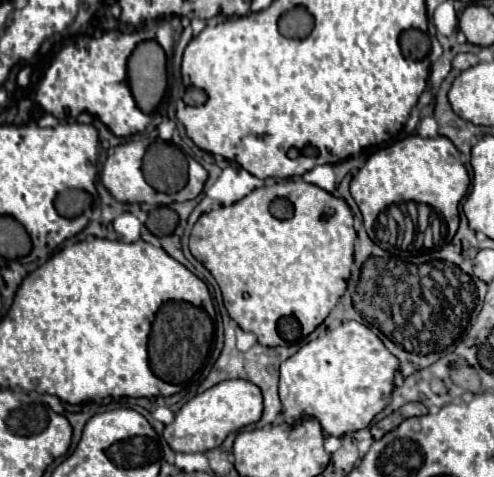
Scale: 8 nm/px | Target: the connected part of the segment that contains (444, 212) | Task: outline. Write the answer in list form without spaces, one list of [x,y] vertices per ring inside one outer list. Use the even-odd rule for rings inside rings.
[[[409,135],[409,137],[405,137],[403,141],[397,141],[391,145],[391,147],[381,148],[379,151],[375,151],[375,153],[371,154],[367,160],[365,161],[365,165],[359,169],[359,173],[353,177],[353,181],[351,181],[351,195],[353,195],[353,199],[357,201],[357,205],[359,205],[359,209],[361,209],[361,215],[363,215],[363,223],[365,223],[365,229],[367,229],[367,233],[369,233],[369,237],[381,247],[381,249],[401,249],[401,251],[409,251],[409,253],[427,253],[427,249],[443,249],[445,245],[449,245],[451,243],[451,233],[457,229],[457,225],[459,225],[459,195],[461,195],[461,199],[463,199],[463,195],[467,193],[467,187],[469,187],[469,175],[467,175],[467,169],[465,169],[465,165],[461,163],[461,157],[459,157],[459,151],[457,151],[457,147],[447,139],[447,137],[431,137],[431,139],[425,139],[425,137],[419,137],[419,135]],[[423,203],[425,205],[429,205],[431,207],[431,211],[429,213],[439,213],[441,217],[443,217],[443,221],[445,221],[445,231],[443,233],[447,233],[447,235],[443,235],[443,239],[431,239],[431,237],[427,237],[427,233],[423,233],[423,231],[419,231],[417,229],[417,217],[419,217],[419,213],[423,213]]]

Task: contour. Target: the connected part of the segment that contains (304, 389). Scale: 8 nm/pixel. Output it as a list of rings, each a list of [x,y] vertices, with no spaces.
[[[359,321],[341,323],[329,335],[309,341],[283,361],[278,393],[285,421],[293,425],[303,417],[315,417],[323,431],[335,437],[365,429],[371,419],[389,405],[397,369],[399,359],[389,353],[371,327]]]

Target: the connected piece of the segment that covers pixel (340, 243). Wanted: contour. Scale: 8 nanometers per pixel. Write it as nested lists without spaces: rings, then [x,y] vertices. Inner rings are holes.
[[[287,179],[253,189],[247,197],[229,207],[203,213],[191,231],[189,249],[219,283],[231,319],[235,319],[243,331],[255,333],[261,345],[277,347],[305,341],[301,337],[315,331],[331,313],[347,289],[353,265],[353,241],[353,215],[345,199],[333,197],[303,179]]]

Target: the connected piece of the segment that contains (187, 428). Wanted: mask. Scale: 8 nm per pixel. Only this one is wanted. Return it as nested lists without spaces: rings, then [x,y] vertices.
[[[243,379],[221,381],[221,383],[213,385],[211,389],[189,399],[181,407],[181,411],[175,415],[173,423],[169,423],[165,427],[163,437],[173,451],[205,453],[209,449],[219,447],[229,433],[257,423],[261,419],[261,415],[263,415],[263,395],[255,383],[243,381]]]

